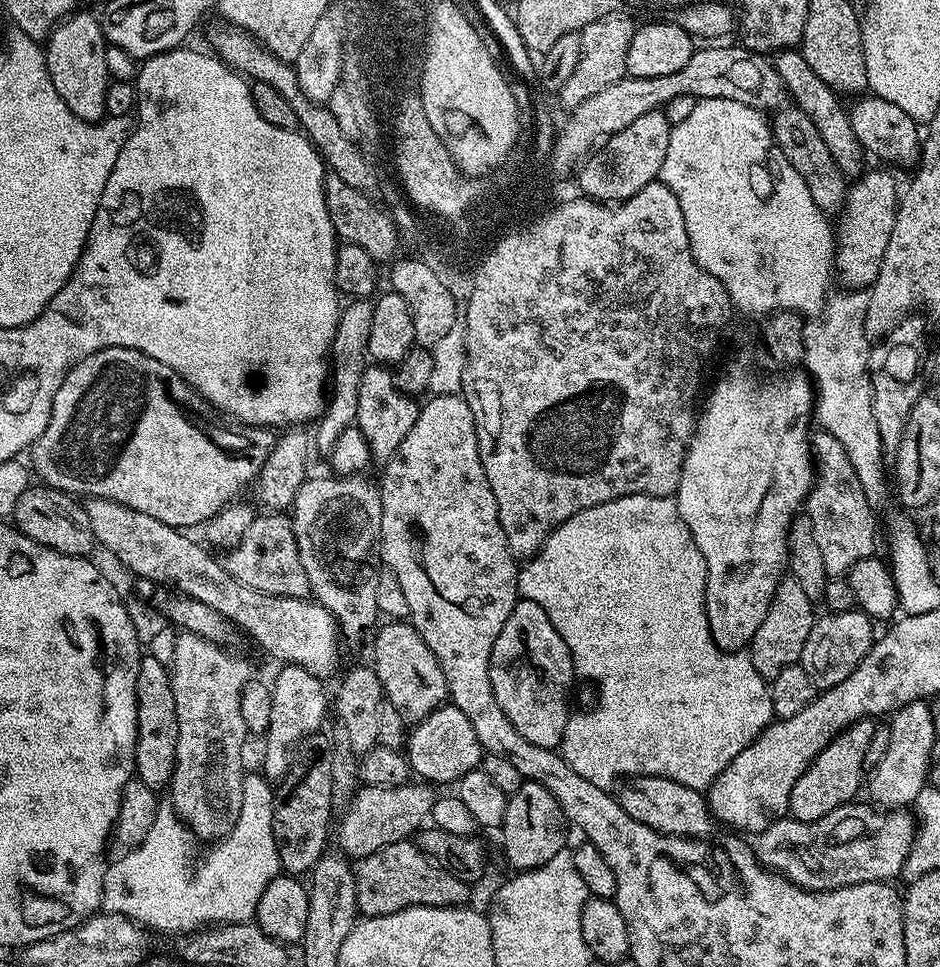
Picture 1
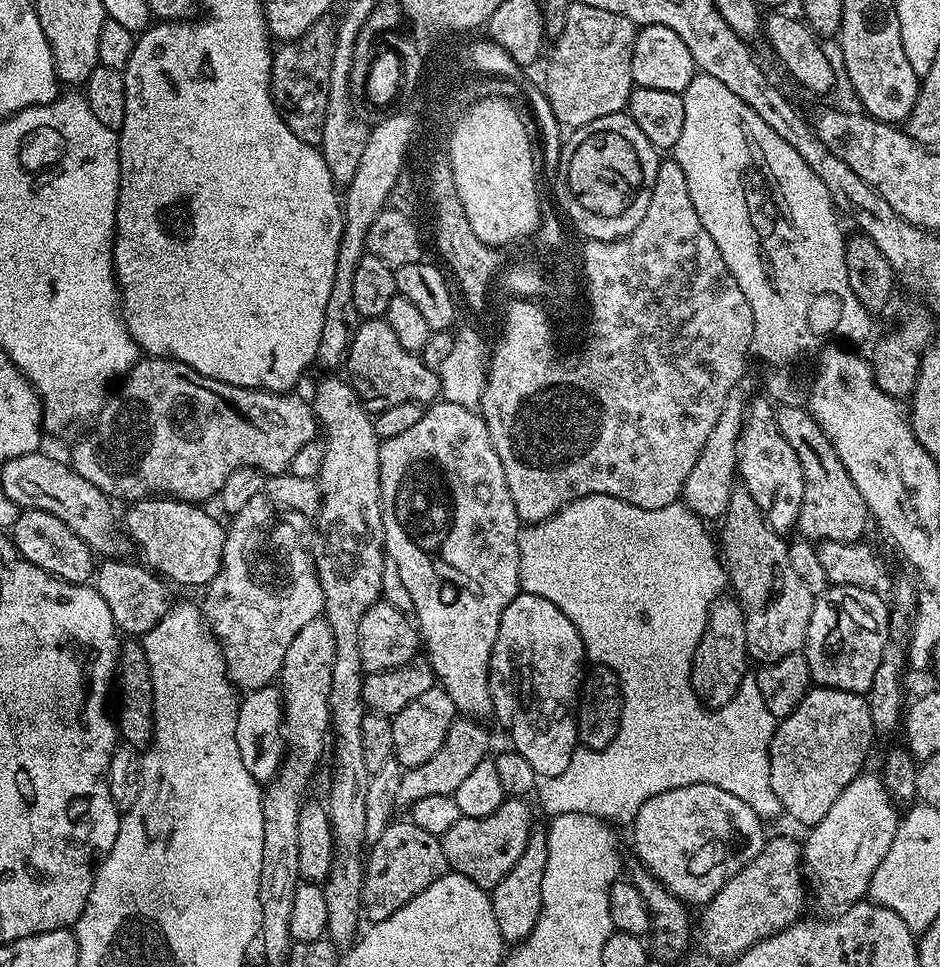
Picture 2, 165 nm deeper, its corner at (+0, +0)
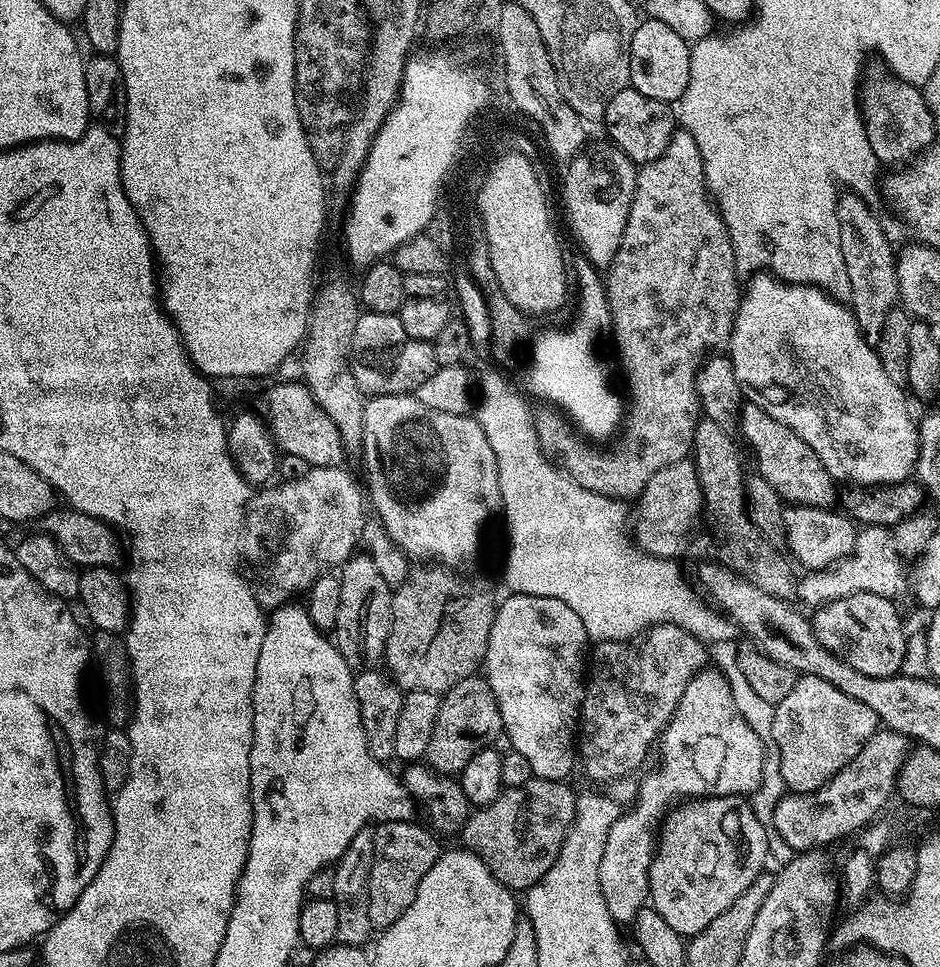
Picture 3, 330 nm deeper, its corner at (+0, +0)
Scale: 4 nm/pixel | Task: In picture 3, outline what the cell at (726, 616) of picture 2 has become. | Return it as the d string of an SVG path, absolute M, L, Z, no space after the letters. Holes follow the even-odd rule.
M699 672L690 682L690 686L686 686L675 714L659 737L659 748L660 768L654 769L645 778L644 785L636 796L636 808L630 809L629 812L628 809L621 811L614 826L610 826L610 834L606 837L606 850L602 850L602 866L598 870L602 898L606 898L606 910L610 910L610 914L620 926L631 925L648 900L648 871L656 854L657 829L669 809L677 802L701 796L747 797L759 788L764 773L765 739L749 726L744 712L736 709L736 696L732 693L727 678L720 672Z

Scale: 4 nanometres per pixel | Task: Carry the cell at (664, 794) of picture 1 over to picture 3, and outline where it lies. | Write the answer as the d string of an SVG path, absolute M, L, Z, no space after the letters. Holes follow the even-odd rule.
M701 796L699 798L689 798L677 803L665 815L659 829L656 841L656 854L652 858L652 865L648 871L648 900L651 907L655 908L658 914L662 914L662 919L678 934L685 938L696 936L754 878L758 878L764 871L764 863L769 863L768 837L769 829L756 817L756 812L752 809L751 803L742 796Z

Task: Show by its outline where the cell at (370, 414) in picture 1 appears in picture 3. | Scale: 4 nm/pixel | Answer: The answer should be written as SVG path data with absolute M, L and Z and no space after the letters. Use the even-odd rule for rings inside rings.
M365 311L358 318L358 326L354 326L350 360L360 391L368 398L415 393L438 367L431 343L410 338L410 334L402 330L399 315L370 311Z

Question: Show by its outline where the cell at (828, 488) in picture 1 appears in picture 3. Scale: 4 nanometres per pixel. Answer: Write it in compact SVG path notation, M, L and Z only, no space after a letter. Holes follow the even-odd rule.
M748 402L741 407L738 432L744 435L745 442L756 455L759 475L764 476L770 486L774 486L781 500L792 506L806 508L832 508L837 503L837 481L833 480L826 466L822 466L818 454L814 454L814 450L810 450L810 446L806 446L806 442L802 442L794 430L782 426L782 422L770 418L766 410Z

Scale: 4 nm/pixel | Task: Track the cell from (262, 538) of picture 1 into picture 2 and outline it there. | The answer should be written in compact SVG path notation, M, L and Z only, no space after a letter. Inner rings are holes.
M149 498L125 508L128 509L122 512L122 528L127 539L129 536L136 543L139 559L165 581L206 586L218 574L226 528L204 509L207 507L171 498Z

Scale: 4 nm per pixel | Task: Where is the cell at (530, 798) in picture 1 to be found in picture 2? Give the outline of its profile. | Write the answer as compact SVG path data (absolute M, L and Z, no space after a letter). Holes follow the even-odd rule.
M544 830L533 831L526 842L526 850L518 862L510 869L510 874L490 889L494 918L502 934L505 945L515 946L524 943L534 930L542 910L542 878L546 878L546 858L548 857L548 833Z

